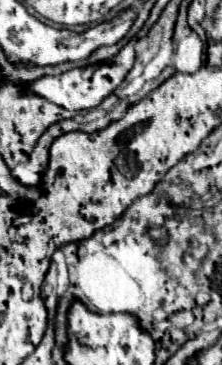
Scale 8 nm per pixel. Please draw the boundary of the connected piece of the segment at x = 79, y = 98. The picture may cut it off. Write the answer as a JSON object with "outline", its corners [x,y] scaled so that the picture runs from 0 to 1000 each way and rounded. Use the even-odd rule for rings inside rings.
{"outline":[[[667,68],[604,107],[586,107],[532,140],[532,151],[514,151],[495,167],[387,184],[378,195],[369,189],[315,189],[315,195],[297,195],[279,205],[252,205],[252,211],[189,211],[189,216],[135,227],[126,244],[144,244],[153,255],[207,266],[216,277],[234,277],[234,282],[252,282],[252,288],[270,288],[270,293],[288,293],[306,304],[369,304],[369,299],[441,293],[459,282],[459,271],[477,271],[486,260],[514,255],[514,244],[559,222],[568,200],[595,189],[595,178],[604,178],[604,118],[658,90],[658,79],[667,79]]]}

